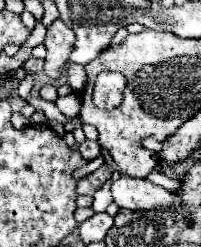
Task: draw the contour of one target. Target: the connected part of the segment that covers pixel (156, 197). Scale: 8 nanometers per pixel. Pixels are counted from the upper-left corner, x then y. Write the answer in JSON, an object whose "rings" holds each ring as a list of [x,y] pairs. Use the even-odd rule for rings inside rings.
{"rings":[[[122,175],[118,181],[112,183],[110,193],[120,209],[132,209],[132,211],[140,209],[148,211],[158,207],[180,209],[180,199],[174,193],[156,187],[146,179],[132,179],[128,175]]]}

